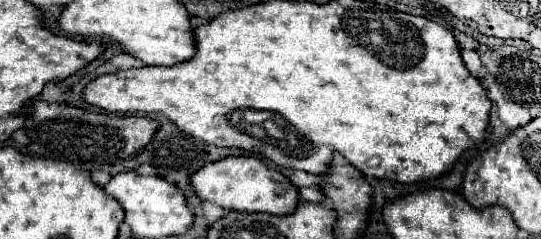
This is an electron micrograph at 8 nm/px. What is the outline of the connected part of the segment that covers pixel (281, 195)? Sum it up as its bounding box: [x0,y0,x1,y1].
[191,156,299,214]

